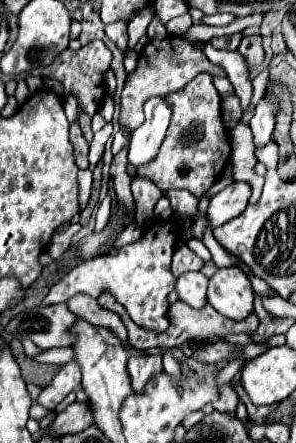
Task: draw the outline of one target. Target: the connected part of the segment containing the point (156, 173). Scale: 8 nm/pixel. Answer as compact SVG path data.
M198 74L186 88L168 94L166 100L172 108L172 120L158 156L150 164L142 166L144 178L154 180L162 190L186 188L200 198L222 176L232 152L230 136L222 124L220 94L212 84L210 74Z

